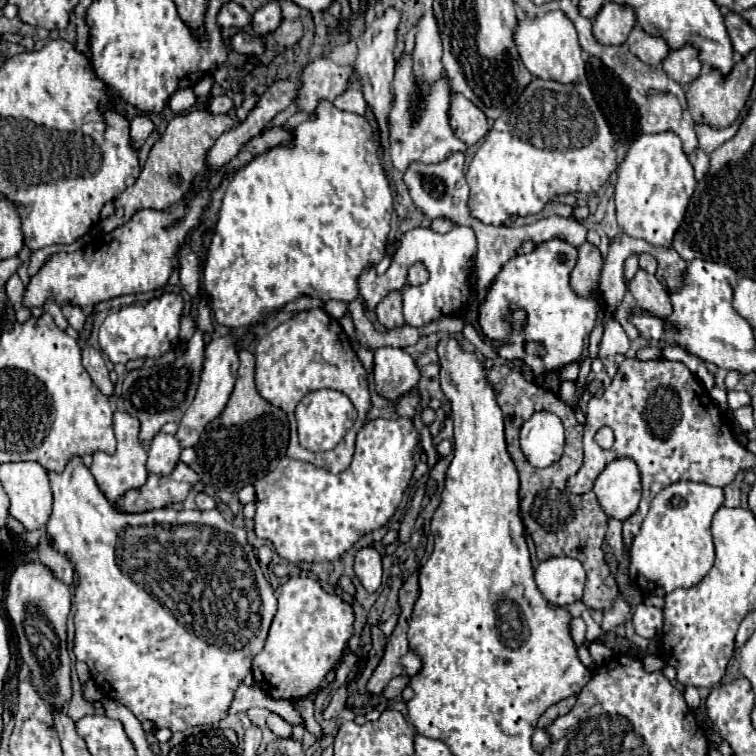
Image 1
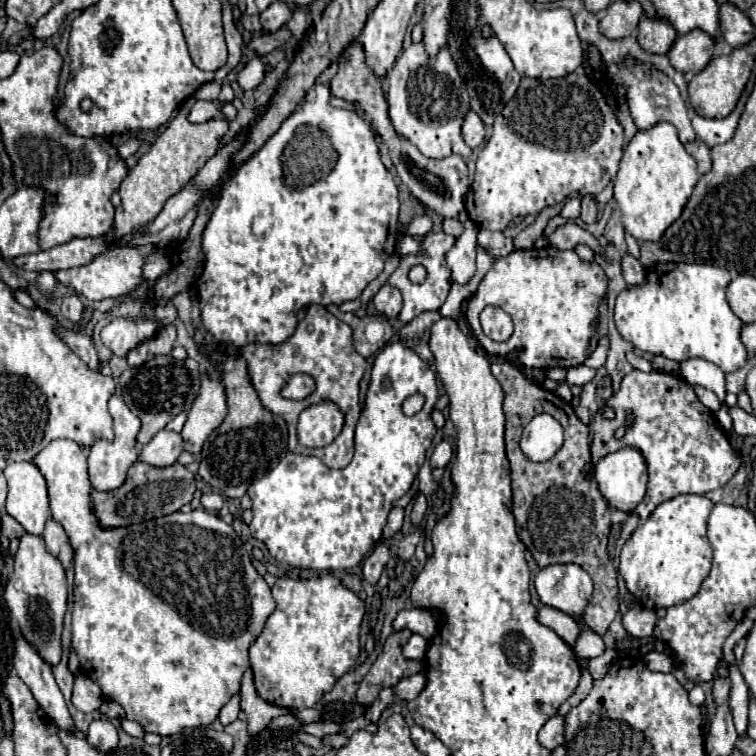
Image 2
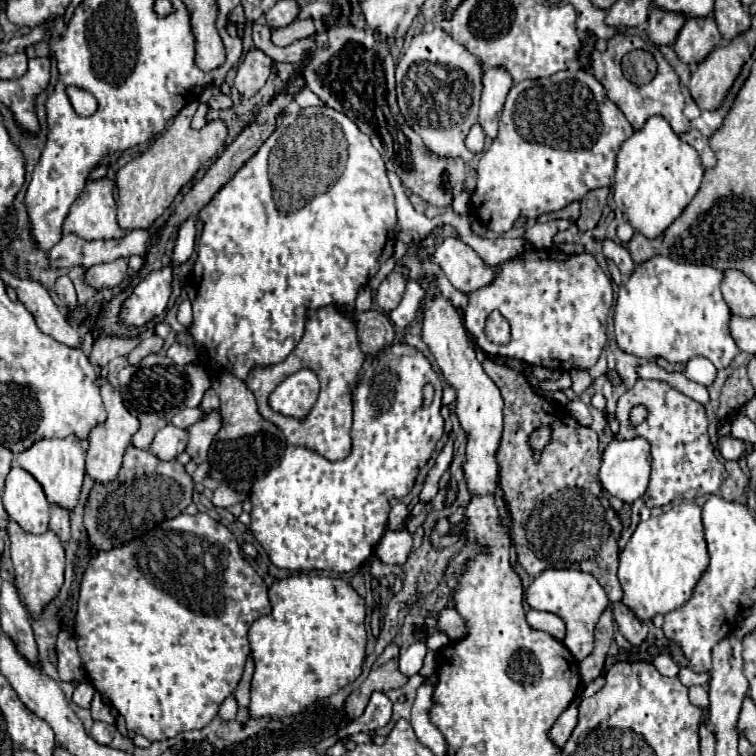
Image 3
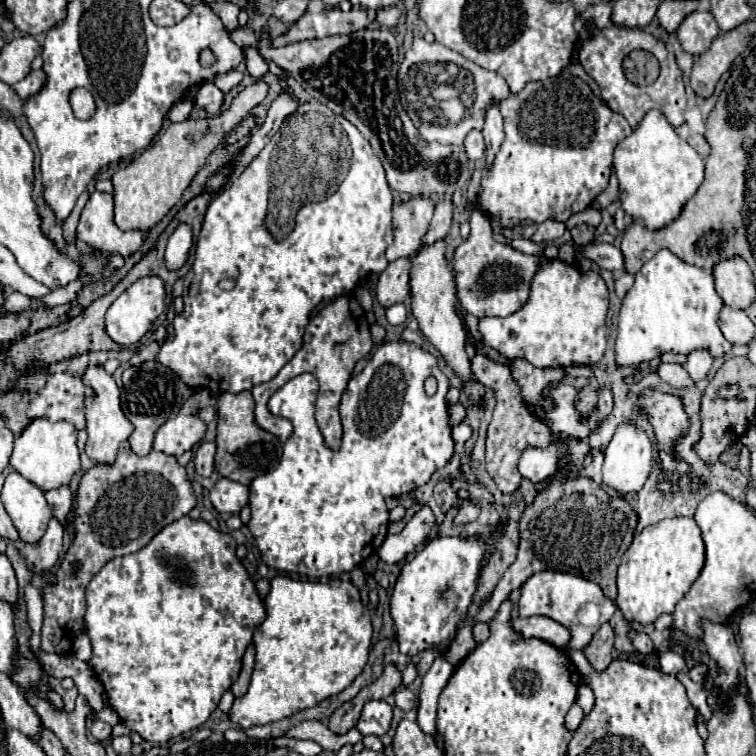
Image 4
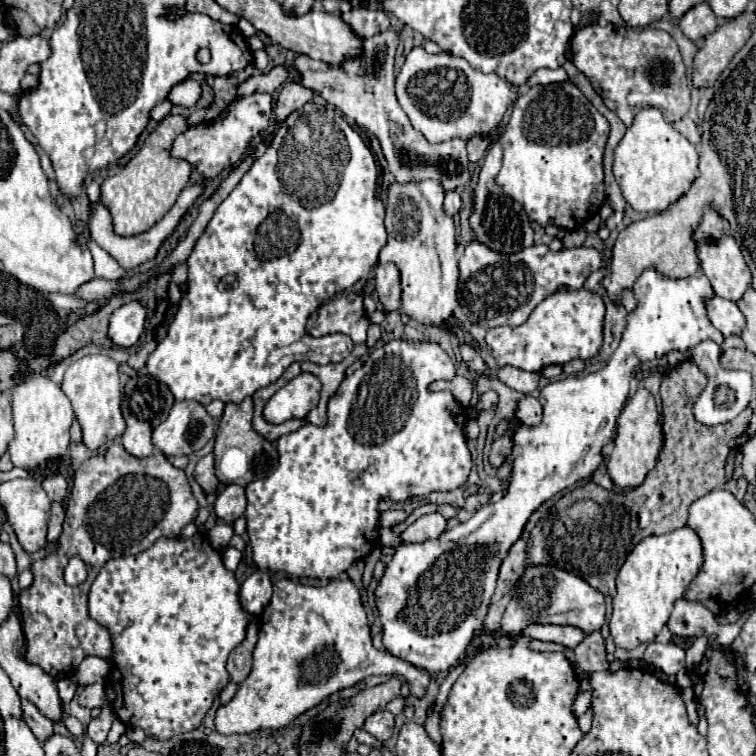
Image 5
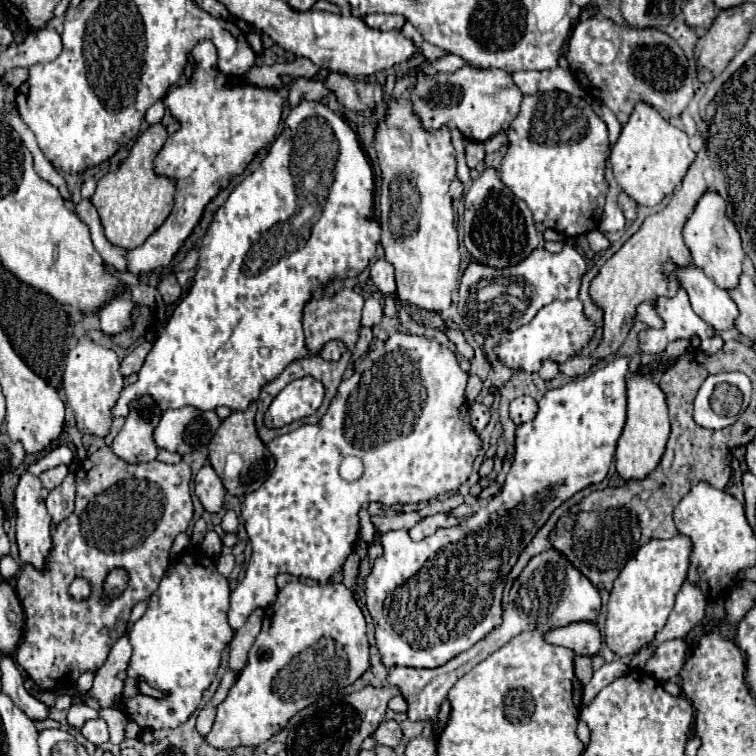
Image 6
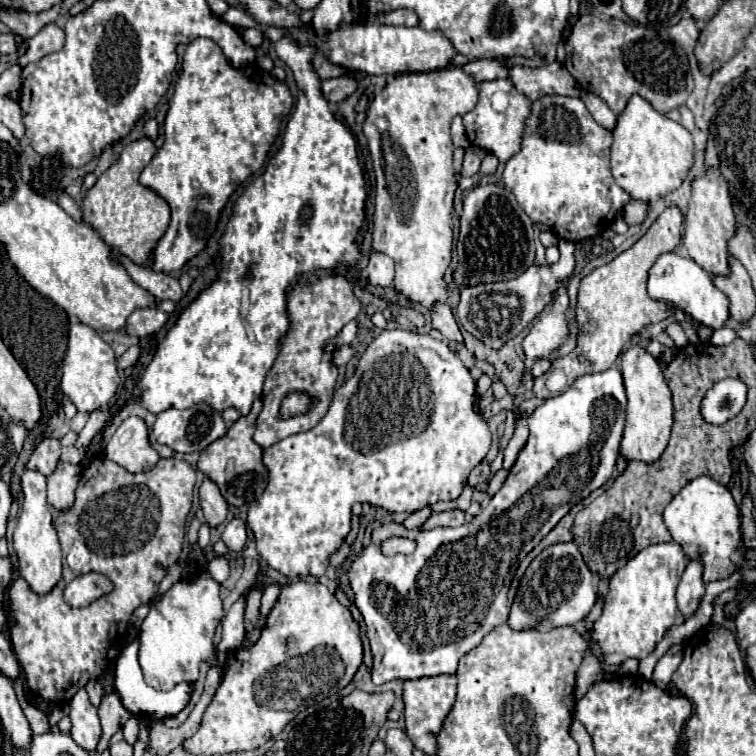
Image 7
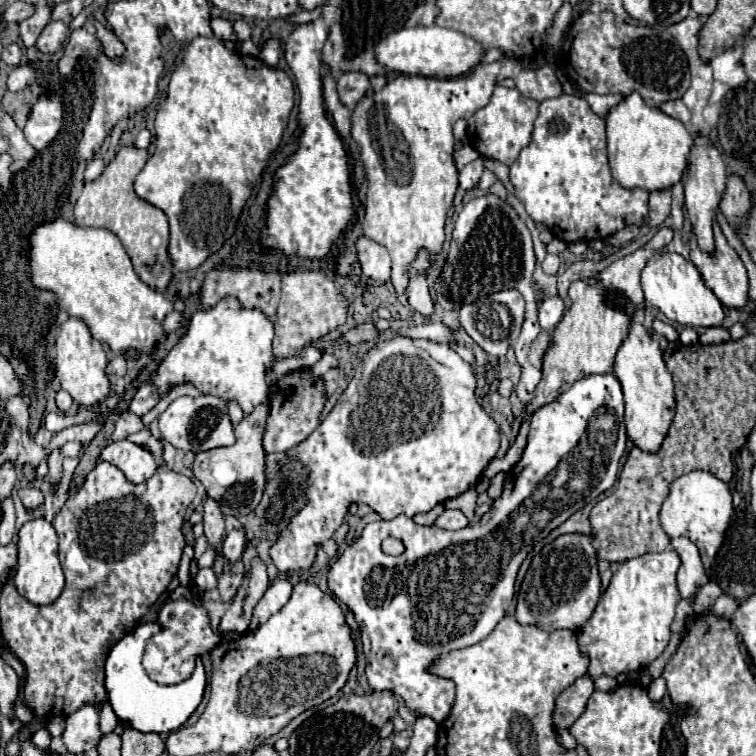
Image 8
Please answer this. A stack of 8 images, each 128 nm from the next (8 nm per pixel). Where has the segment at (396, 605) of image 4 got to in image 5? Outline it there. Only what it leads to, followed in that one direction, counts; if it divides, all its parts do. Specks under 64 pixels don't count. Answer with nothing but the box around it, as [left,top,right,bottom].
[374,270,724,672]

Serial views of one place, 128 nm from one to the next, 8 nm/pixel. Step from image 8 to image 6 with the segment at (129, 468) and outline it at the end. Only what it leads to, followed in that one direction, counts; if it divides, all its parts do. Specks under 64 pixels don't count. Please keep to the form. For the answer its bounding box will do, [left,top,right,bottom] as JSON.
[112,398,162,464]

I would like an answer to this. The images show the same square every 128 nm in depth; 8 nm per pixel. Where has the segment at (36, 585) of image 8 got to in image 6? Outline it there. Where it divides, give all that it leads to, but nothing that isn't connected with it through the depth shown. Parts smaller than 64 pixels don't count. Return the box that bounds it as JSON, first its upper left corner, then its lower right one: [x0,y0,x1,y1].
[14,472,52,570]

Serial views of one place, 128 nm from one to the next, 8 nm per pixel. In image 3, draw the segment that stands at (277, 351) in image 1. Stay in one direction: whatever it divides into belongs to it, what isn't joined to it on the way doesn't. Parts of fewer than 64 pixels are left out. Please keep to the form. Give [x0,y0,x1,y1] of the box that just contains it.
[246,304,364,460]

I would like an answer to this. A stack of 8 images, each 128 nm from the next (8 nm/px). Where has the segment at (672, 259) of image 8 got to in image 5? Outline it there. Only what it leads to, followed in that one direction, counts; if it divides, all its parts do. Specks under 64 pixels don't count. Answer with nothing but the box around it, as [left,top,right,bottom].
[706,296,744,336]

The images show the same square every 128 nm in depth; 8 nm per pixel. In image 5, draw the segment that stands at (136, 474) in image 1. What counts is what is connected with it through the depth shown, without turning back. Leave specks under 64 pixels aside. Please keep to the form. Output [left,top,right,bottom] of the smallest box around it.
[62,354,126,452]

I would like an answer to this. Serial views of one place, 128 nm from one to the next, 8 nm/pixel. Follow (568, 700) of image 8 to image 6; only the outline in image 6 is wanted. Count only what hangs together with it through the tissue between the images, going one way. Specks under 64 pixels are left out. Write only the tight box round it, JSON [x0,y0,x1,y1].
[544,622,600,658]

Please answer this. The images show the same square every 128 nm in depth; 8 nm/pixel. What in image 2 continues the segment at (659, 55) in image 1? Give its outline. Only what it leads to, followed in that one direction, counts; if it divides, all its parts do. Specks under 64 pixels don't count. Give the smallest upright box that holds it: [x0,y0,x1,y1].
[638,16,676,54]

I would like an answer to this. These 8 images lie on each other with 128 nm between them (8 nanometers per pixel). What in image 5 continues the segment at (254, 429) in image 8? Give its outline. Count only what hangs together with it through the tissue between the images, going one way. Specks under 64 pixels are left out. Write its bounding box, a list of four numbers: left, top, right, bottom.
[214,398,278,486]

